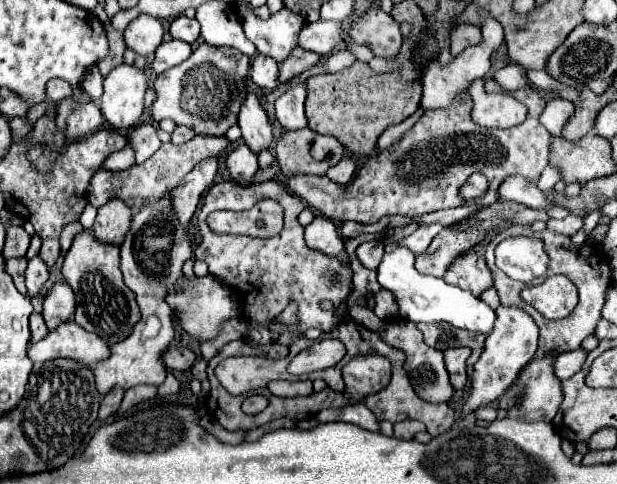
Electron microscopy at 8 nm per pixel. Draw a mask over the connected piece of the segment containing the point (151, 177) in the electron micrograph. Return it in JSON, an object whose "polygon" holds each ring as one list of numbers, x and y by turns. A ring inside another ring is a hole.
{"polygon":[[201,135,193,137,189,143,183,143,183,145,163,143,149,161,145,161,141,165,133,165,127,171,99,169,91,177,91,183,87,187,87,199,95,209,105,205,109,199,121,199,121,201,125,201,127,207,131,207,133,211,139,211,145,203,155,203,167,191,175,189,197,163,211,159,211,157,219,157,227,149,227,145,229,145,227,137,201,137]]}

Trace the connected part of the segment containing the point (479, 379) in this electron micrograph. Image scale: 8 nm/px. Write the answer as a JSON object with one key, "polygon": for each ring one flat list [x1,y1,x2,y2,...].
{"polygon":[[499,307,497,309,497,323,491,331,491,335,485,341,485,349,479,357,479,361,473,365,473,375,471,375,471,395,465,401,457,421,465,419,465,415,475,413,479,407,491,405,497,399,503,397,503,393,515,383,519,371,529,363,529,359,537,351,537,325,529,315,525,315,521,309,511,309,511,307]]}

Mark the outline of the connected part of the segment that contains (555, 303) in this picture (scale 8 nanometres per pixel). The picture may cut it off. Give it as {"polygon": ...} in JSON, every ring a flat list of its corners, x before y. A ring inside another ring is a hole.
{"polygon":[[563,275,547,277,541,285,523,289,521,299,547,319,563,319,579,303,577,287]]}

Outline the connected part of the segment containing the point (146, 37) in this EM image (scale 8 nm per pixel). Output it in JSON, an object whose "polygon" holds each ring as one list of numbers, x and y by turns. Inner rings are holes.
{"polygon":[[139,15,125,29,125,43,131,51,149,57,155,53,163,39,163,27,155,17]]}

